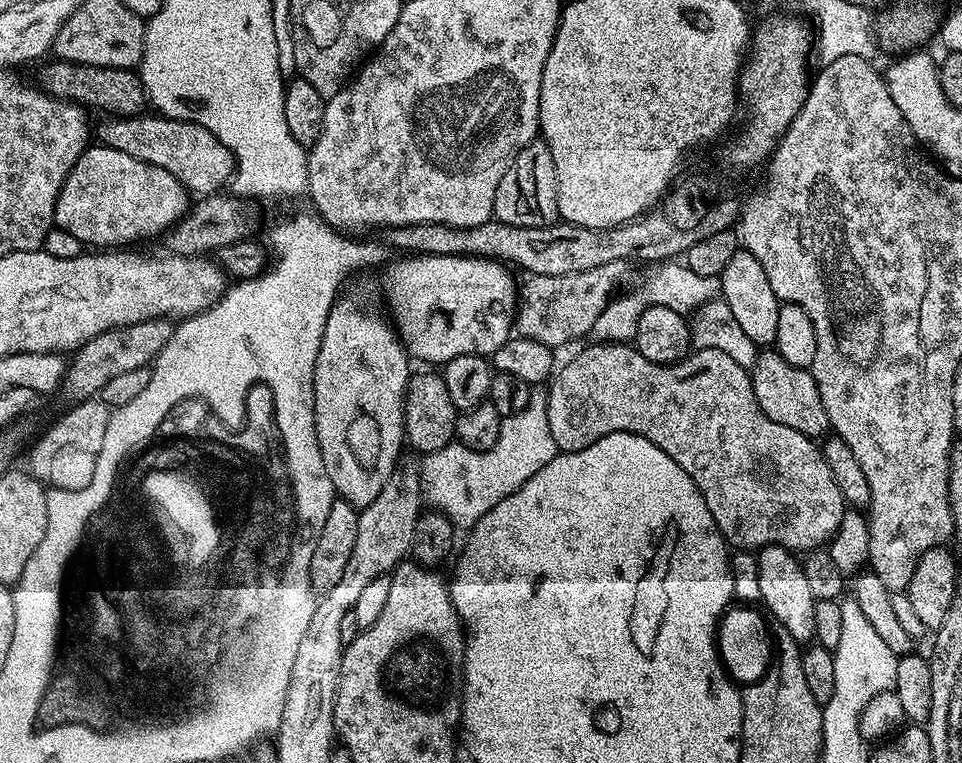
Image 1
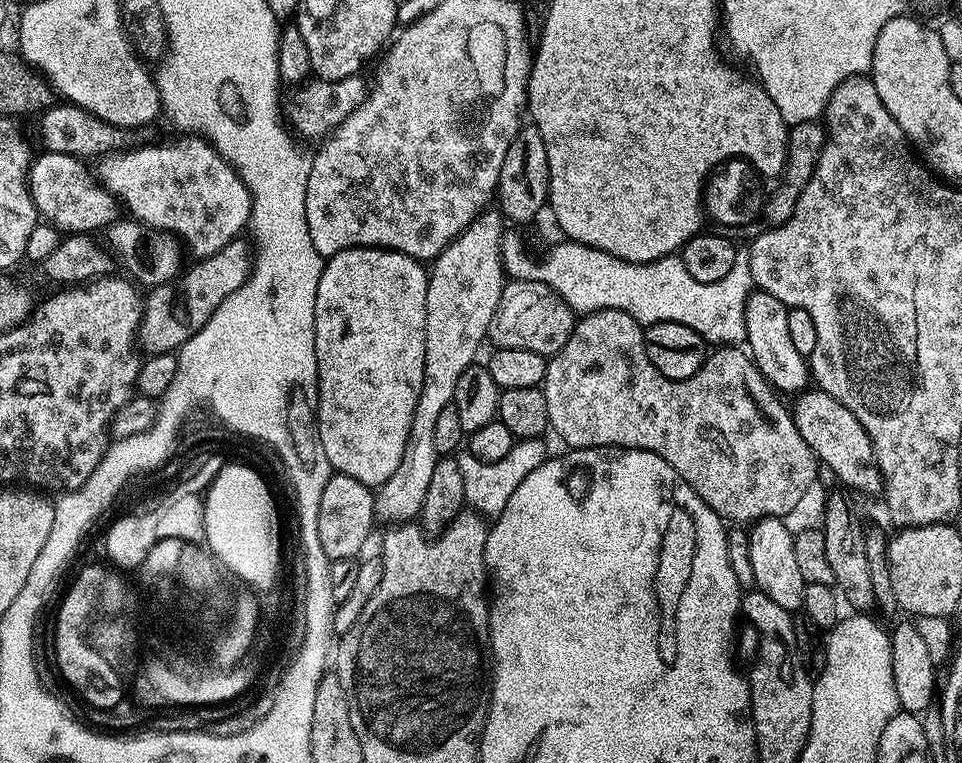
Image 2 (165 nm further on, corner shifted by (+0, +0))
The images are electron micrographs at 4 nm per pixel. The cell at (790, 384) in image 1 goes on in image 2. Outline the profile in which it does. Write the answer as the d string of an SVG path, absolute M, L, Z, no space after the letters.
M805 390L795 397L796 405L791 405L792 421L798 426L798 434L810 446L817 461L824 464L845 484L845 489L853 488L864 496L879 497L884 490L884 476L876 464L876 451L866 434L866 426L830 394L819 390Z

